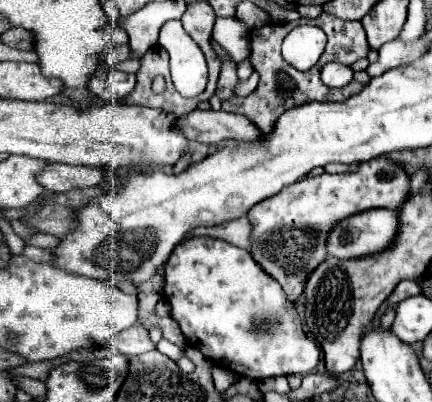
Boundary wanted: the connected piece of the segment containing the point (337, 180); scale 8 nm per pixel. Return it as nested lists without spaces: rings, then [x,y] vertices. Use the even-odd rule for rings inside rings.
[[[384,156],[370,160],[368,164],[360,164],[356,172],[322,174],[314,178],[304,178],[284,188],[276,196],[262,200],[248,212],[248,218],[252,220],[254,226],[250,252],[254,260],[282,284],[284,292],[294,302],[302,294],[304,282],[294,282],[290,278],[302,276],[302,280],[306,280],[310,272],[320,262],[326,260],[326,248],[324,248],[326,234],[338,220],[368,208],[398,210],[408,200],[408,196],[410,196],[410,176],[404,176],[404,168],[400,168],[400,164]],[[274,260],[286,272],[290,270],[298,274],[274,272]],[[284,278],[288,278],[288,282]]]

